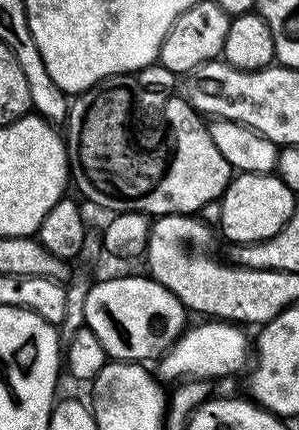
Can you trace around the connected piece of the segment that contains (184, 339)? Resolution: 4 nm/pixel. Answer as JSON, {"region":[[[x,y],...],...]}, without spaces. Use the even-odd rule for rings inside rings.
{"region":[[[219,319],[205,320],[205,325],[196,325],[180,334],[176,344],[159,358],[159,376],[165,382],[181,379],[211,379],[210,377],[228,377],[231,373],[240,373],[248,365],[248,337],[241,326]]]}

